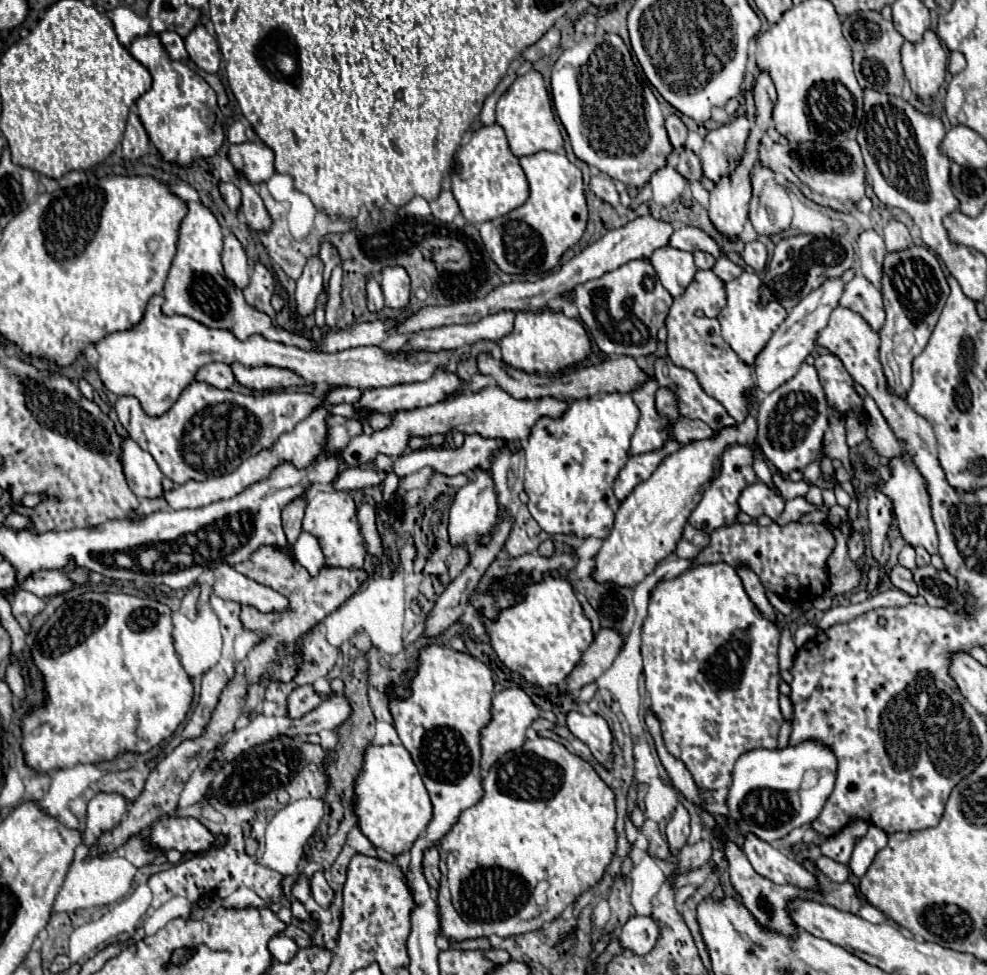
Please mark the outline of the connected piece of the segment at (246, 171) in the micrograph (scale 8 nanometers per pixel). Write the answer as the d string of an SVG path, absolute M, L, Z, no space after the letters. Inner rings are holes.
M245 141L229 147L229 159L251 183L263 183L275 173L273 151L257 141Z

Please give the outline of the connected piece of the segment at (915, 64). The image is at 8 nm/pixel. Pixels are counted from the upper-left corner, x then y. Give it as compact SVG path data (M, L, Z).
M931 29L925 31L923 41L903 43L901 63L905 77L909 79L909 85L919 99L933 97L945 81L947 55L941 47L939 37Z

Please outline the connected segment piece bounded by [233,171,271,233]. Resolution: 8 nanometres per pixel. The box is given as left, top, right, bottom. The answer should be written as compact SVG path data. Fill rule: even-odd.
M235 171L235 177L233 177L235 185L241 189L243 193L243 211L245 211L245 219L247 219L247 225L253 229L253 231L267 231L269 225L271 225L271 219L267 215L267 209L259 197L259 193L255 191L255 185L251 185L239 171Z

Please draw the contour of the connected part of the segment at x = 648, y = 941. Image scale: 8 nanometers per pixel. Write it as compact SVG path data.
M629 917L629 921L621 927L617 941L625 951L633 955L647 955L659 937L659 927L651 917Z

